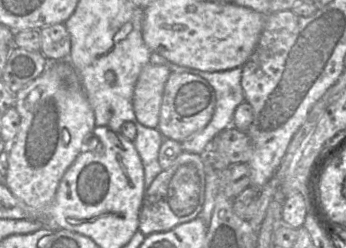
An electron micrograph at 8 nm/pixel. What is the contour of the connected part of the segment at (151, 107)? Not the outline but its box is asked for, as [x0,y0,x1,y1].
[134,63,171,128]

